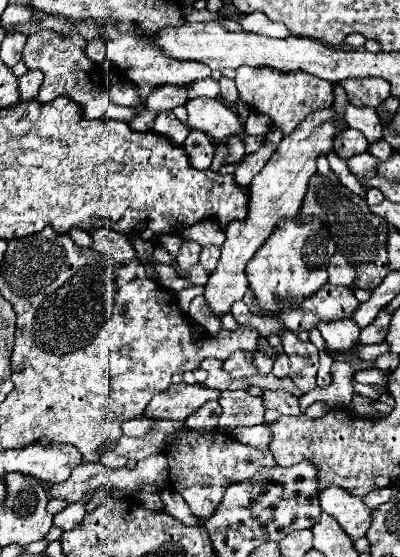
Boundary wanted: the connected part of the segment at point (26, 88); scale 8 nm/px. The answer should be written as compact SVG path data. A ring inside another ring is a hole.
M27 71L25 75L19 77L19 93L23 101L29 101L33 97L37 97L37 91L43 83L43 75L41 71Z

